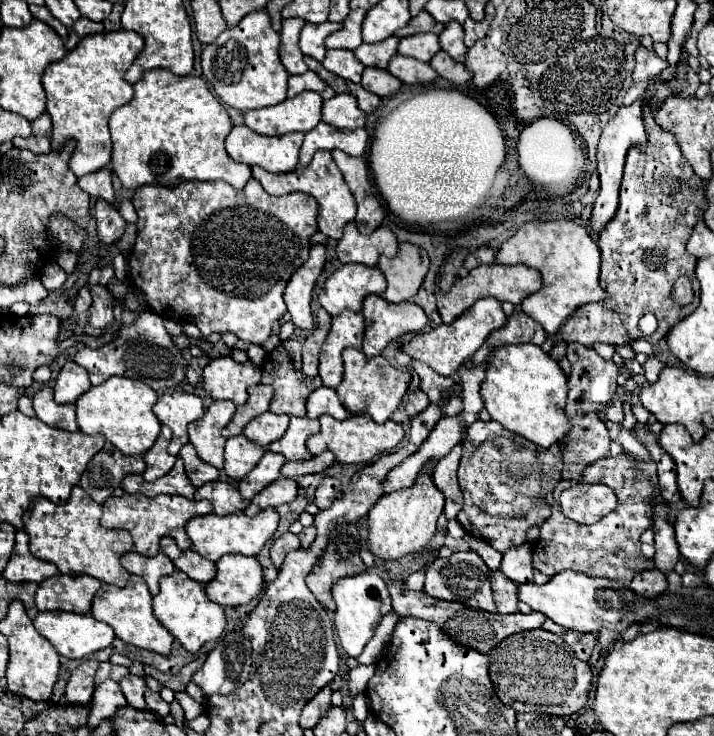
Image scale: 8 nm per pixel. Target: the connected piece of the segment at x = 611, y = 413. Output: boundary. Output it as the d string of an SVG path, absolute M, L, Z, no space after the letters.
M614 398L612 404L602 412L602 416L604 416L604 420L608 420L608 422L620 424L620 422L624 420L624 412L622 412L622 402L620 402L620 398Z

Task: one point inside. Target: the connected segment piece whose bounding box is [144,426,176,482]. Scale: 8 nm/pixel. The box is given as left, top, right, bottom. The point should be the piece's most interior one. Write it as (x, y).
(158, 462)

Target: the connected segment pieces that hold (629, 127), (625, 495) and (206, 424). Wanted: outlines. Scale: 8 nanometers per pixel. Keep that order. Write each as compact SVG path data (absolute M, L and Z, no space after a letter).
M686 60L680 62L680 74L676 74L676 86L672 88L672 84L668 86L656 86L656 82L652 82L648 86L648 90L640 96L640 100L636 100L632 106L622 106L616 114L616 118L612 118L608 122L608 126L604 126L602 130L602 136L600 136L600 142L598 142L598 174L600 174L600 192L598 192L598 198L594 202L594 210L592 210L592 216L590 216L590 230L592 230L592 236L594 240L598 238L598 234L606 228L606 224L616 216L618 212L618 196L620 196L620 184L622 184L622 172L624 172L624 160L626 160L626 154L628 154L628 148L632 146L644 146L646 142L646 130L644 130L644 120L642 120L642 104L644 100L650 100L652 106L660 106L660 102L674 94L674 92L680 92L684 88L684 78L686 78Z
M628 454L602 458L586 470L582 478L586 478L588 484L606 484L618 496L618 506L600 522L590 526L566 518L554 492L552 516L540 526L540 538L534 542L534 568L538 568L546 576L554 576L560 570L570 568L592 578L616 580L624 586L630 584L634 574L648 568L652 570L654 562L644 558L644 554L640 552L640 534L654 524L654 500L658 492L650 478L636 478L636 472L640 472L640 460Z
M214 400L206 414L192 422L192 426L188 426L188 436L190 442L194 444L198 456L216 466L218 470L222 470L224 466L224 442L226 438L220 434L220 430L232 420L236 406L230 400Z

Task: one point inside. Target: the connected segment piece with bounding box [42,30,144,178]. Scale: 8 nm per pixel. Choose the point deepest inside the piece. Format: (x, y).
(83, 90)

